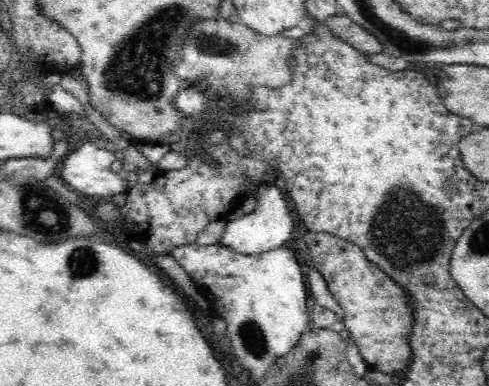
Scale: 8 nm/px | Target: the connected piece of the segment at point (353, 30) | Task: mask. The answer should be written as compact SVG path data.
M348 16L327 17L324 19L323 25L336 37L366 54L383 53L383 45L369 31L354 23Z

